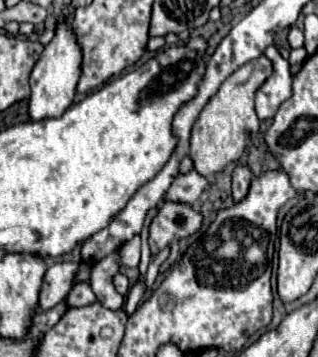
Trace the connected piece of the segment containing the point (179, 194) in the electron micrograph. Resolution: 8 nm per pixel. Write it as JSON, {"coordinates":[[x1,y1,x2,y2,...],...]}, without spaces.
{"coordinates":[[194,169,186,175,178,175,170,189,166,191,162,201,174,201,174,203,186,203,192,205,194,201,200,199,200,195,208,189,206,177,198,175]]}

